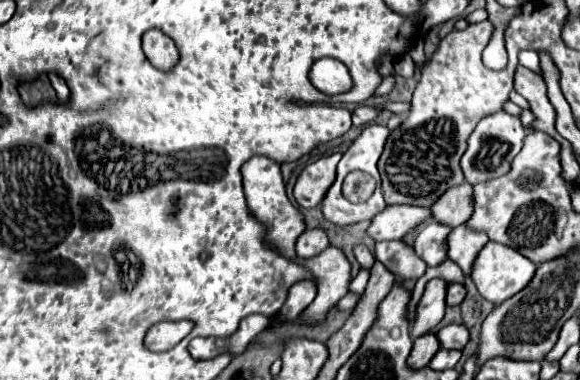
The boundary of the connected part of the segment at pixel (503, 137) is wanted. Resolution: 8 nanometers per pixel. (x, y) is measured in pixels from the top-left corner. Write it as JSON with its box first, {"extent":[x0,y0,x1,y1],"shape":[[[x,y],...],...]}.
{"extent":[461,110,527,184],"shape":[[[499,110],[479,122],[479,126],[473,130],[471,138],[467,140],[467,150],[461,158],[461,170],[465,174],[465,182],[479,184],[497,176],[503,176],[509,172],[513,158],[523,148],[523,140],[527,136],[525,126],[517,116],[507,114],[505,110]]]}

